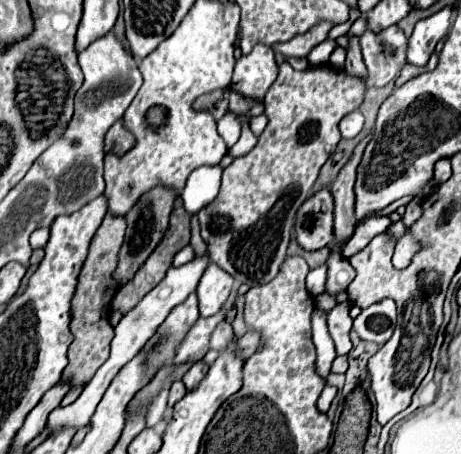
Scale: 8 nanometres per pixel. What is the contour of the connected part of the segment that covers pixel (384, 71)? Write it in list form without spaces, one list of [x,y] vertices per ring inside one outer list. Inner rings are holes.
[[[392,25],[380,35],[368,35],[366,31],[360,37],[360,47],[368,69],[368,85],[384,87],[394,81],[404,67],[408,39],[396,25]]]

